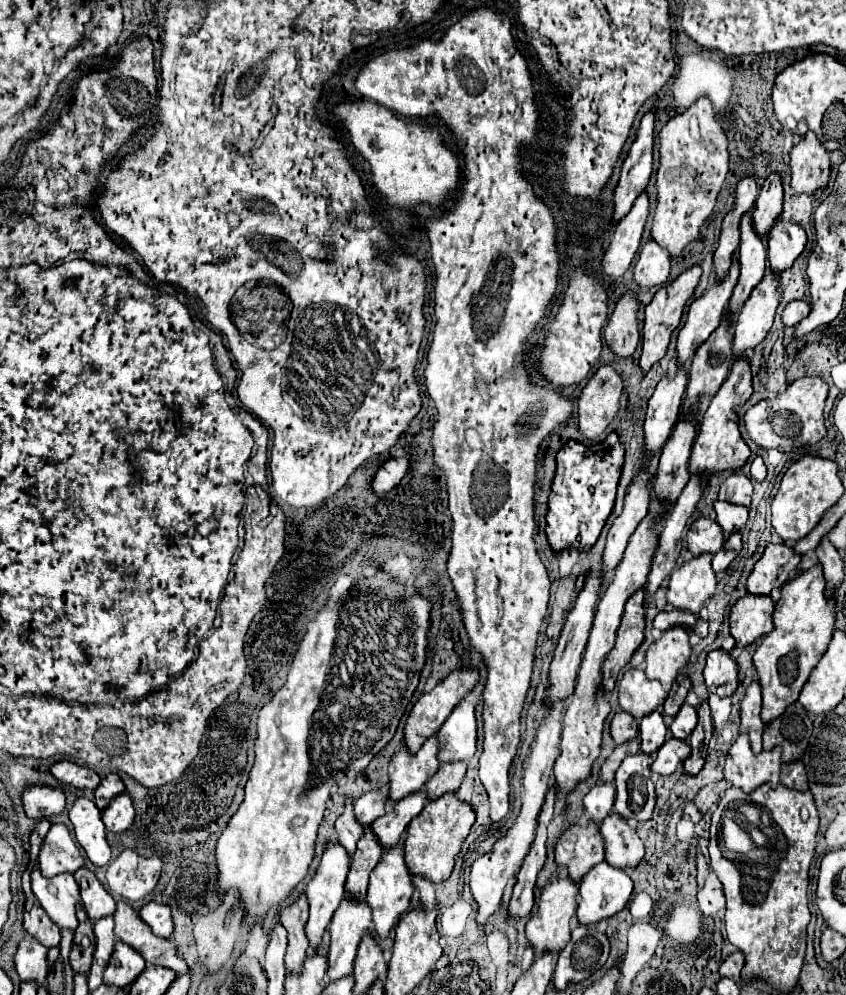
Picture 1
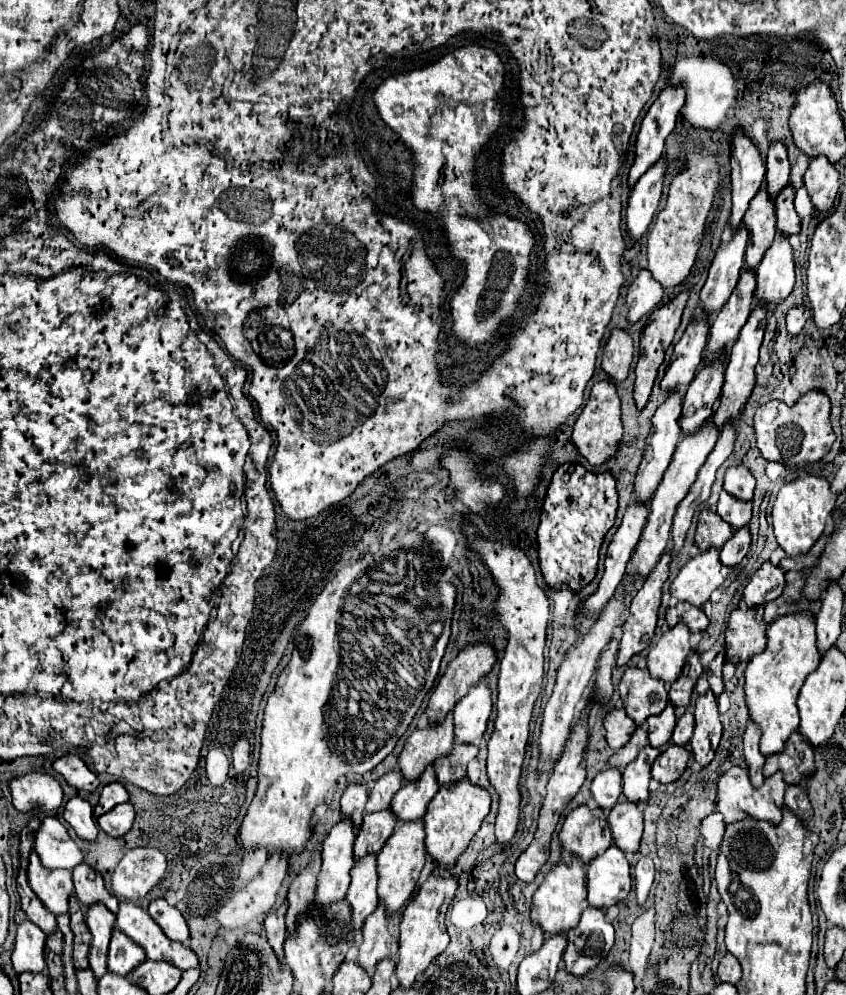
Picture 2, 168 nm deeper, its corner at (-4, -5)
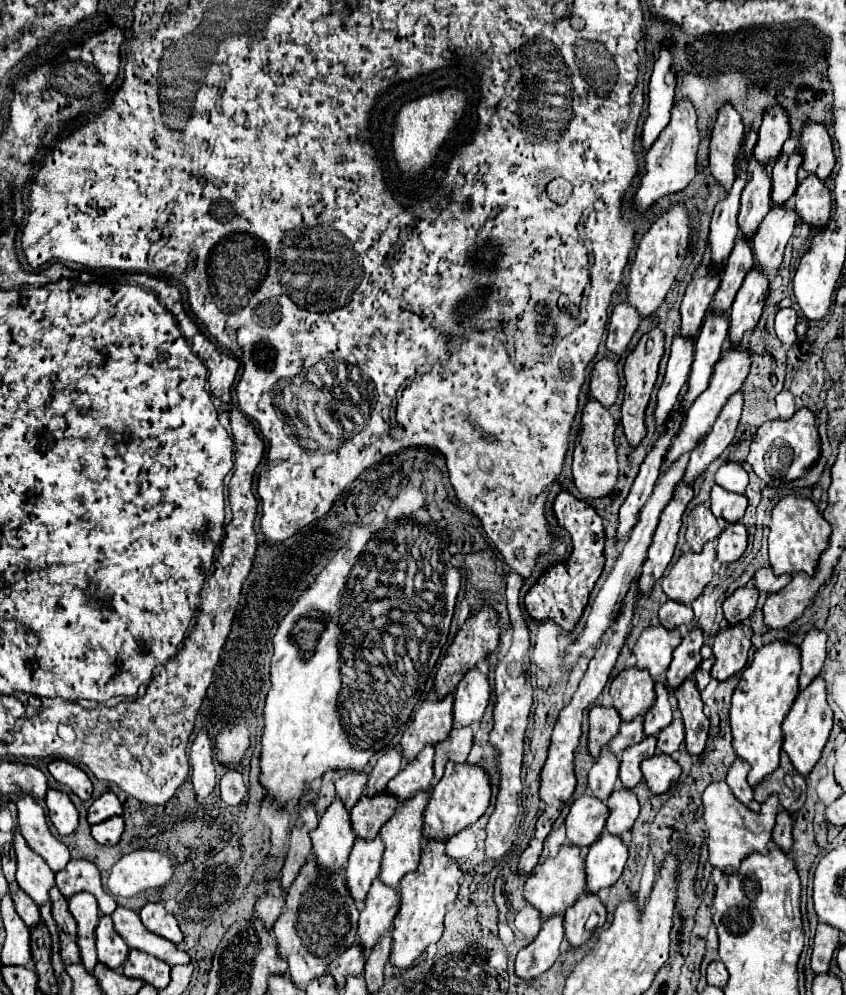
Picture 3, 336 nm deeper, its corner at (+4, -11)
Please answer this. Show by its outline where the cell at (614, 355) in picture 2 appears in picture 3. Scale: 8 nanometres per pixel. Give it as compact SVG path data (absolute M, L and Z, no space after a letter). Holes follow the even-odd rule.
M600 359L590 373L592 397L596 397L604 407L610 407L616 401L618 387L620 387L620 379L618 379L616 361Z

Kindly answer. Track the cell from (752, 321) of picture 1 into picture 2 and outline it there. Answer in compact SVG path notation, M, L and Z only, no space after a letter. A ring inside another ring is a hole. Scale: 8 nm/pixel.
M776 233L776 241L772 241L756 267L756 279L756 301L768 309L774 309L790 295L794 287L794 253L784 233Z

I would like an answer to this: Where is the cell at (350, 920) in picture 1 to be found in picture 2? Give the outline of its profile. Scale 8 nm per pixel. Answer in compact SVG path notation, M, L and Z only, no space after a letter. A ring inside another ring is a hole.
M376 855L360 857L352 867L352 883L348 887L346 899L352 905L352 921L356 927L356 941L360 939L360 927L364 919L376 909L378 895L376 895Z

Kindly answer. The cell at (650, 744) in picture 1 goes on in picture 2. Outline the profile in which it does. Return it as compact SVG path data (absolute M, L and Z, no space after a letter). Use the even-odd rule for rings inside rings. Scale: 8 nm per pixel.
M668 703L668 707L656 715L656 717L648 717L648 735L650 735L650 745L652 747L662 747L670 741L672 729L676 725L676 713L674 713L674 705Z

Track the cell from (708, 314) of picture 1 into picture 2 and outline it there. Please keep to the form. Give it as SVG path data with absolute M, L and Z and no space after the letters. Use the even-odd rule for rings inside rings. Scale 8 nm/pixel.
M740 225L728 241L722 241L714 253L708 279L700 293L700 307L704 313L712 315L716 309L728 301L732 289L738 283L740 271L744 267L744 251L748 243L748 231Z

